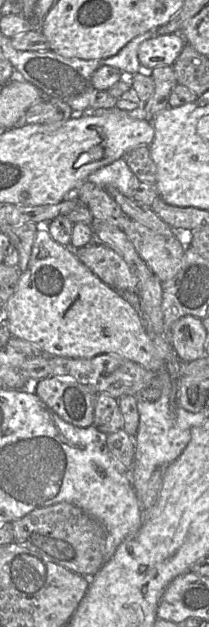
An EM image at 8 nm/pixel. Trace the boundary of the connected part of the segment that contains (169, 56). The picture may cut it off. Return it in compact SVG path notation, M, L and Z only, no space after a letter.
M181 33L157 34L141 43L138 49L139 69L142 75L151 75L157 67L171 66L185 47Z

